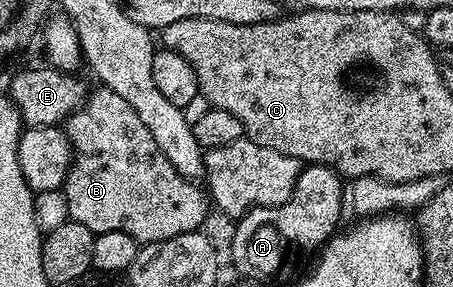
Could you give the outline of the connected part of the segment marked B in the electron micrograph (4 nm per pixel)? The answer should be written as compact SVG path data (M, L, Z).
M99 85L88 94L83 104L65 121L67 140L71 143L71 168L67 170L67 179L62 190L65 201L69 203L69 220L85 225L93 234L129 233L135 242L142 245L165 241L181 233L198 231L207 219L209 199L202 186L187 179L157 149L157 141L145 129L145 124L137 113L133 113L125 97L117 97L109 88Z

